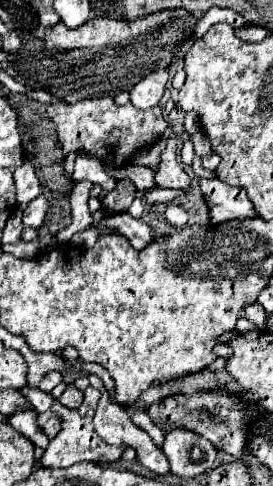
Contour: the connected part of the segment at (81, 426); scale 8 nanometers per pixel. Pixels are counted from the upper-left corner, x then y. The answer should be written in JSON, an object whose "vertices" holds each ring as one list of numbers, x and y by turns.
{"vertices":[[54,401,54,405,52,405,52,409,54,409,54,413,58,413,60,417,62,417,62,431,50,441,50,445,48,445,48,449,46,449,46,453,44,453,44,457,42,457,42,465,44,467,54,467,54,469,64,469,64,467,70,467,70,465,74,465,74,463,78,463,78,461,94,461,94,463,100,463,100,465,106,465,106,463,112,463,112,461,118,461,120,457,122,457,122,453,126,451,126,445,122,445,122,447,114,447,114,445,106,445,100,437,96,437,96,431,94,431,94,427,90,425,92,421,82,421,82,419,86,419,86,417,66,417,64,419,64,409,62,409,62,405,58,403,58,401]]}

